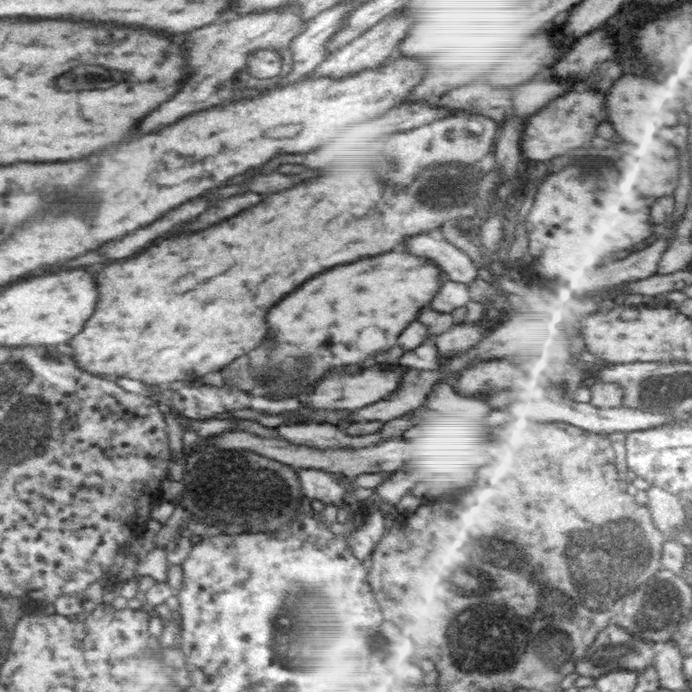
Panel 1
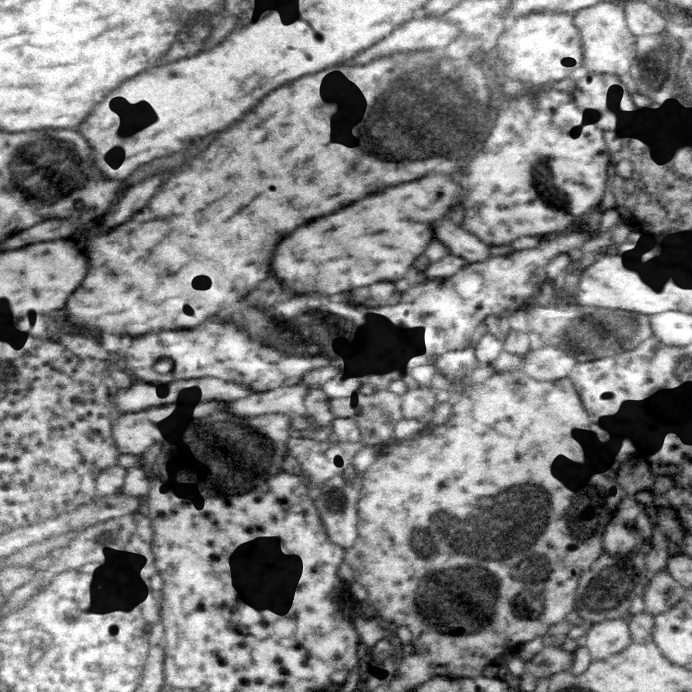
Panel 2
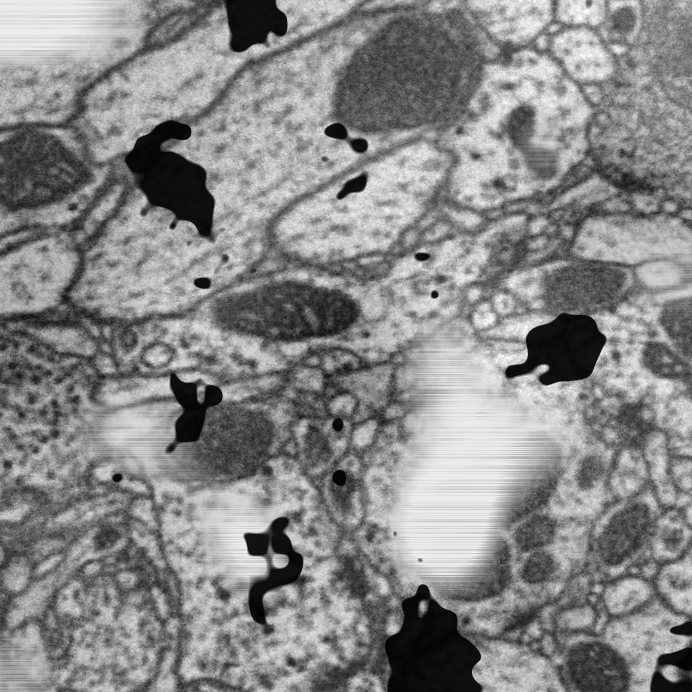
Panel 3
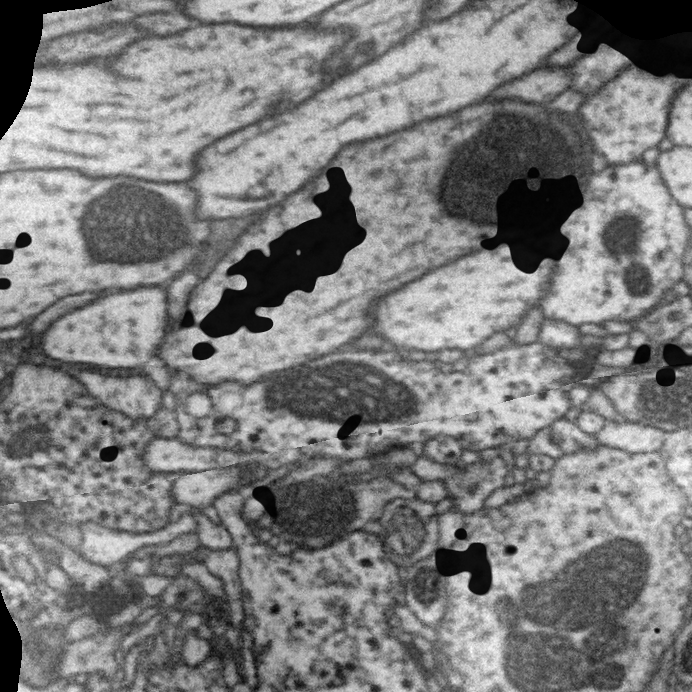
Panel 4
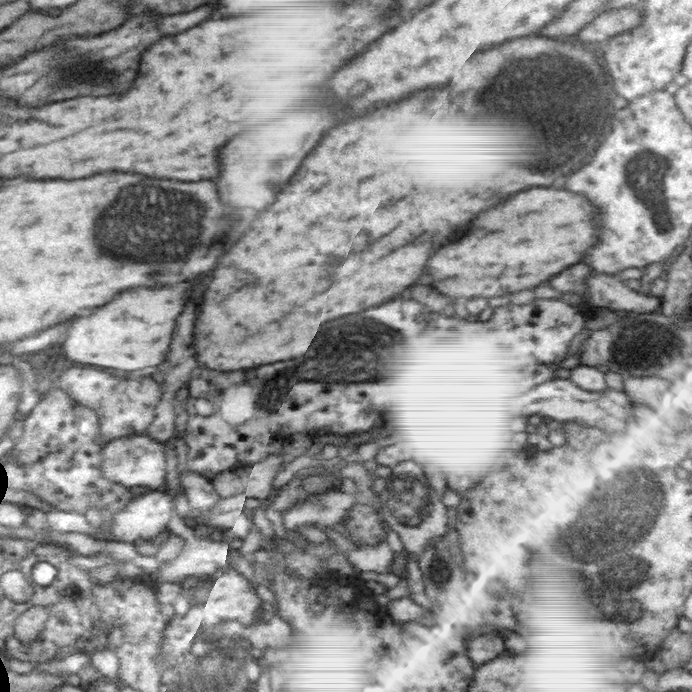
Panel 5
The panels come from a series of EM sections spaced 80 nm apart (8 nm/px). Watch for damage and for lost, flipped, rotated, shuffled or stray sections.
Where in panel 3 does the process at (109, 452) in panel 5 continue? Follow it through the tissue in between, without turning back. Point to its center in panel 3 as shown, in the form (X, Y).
(116, 392)

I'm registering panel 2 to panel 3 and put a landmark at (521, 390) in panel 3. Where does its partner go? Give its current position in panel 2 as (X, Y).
(524, 432)

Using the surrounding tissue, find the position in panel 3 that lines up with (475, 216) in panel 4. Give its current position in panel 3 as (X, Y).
(381, 120)

